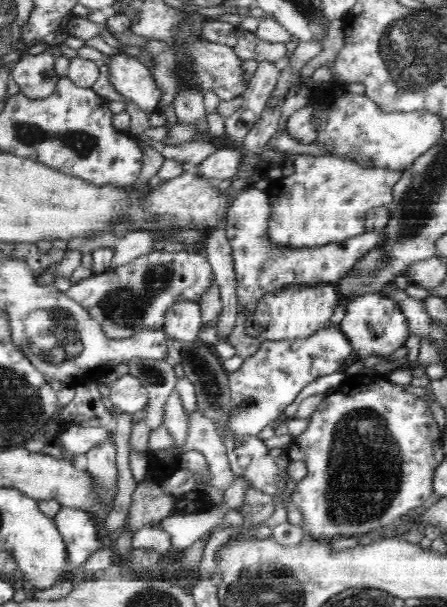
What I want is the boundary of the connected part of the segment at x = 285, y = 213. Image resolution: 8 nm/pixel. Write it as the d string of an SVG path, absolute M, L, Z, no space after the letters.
M298 155L292 158L291 164L296 169L292 176L282 177L270 182L265 190L268 195L269 214L268 241L281 250L302 250L340 243L347 239L365 234L365 216L368 210L378 206L388 208L392 204L392 190L401 172L382 171L380 168L362 168L338 156L307 156Z

